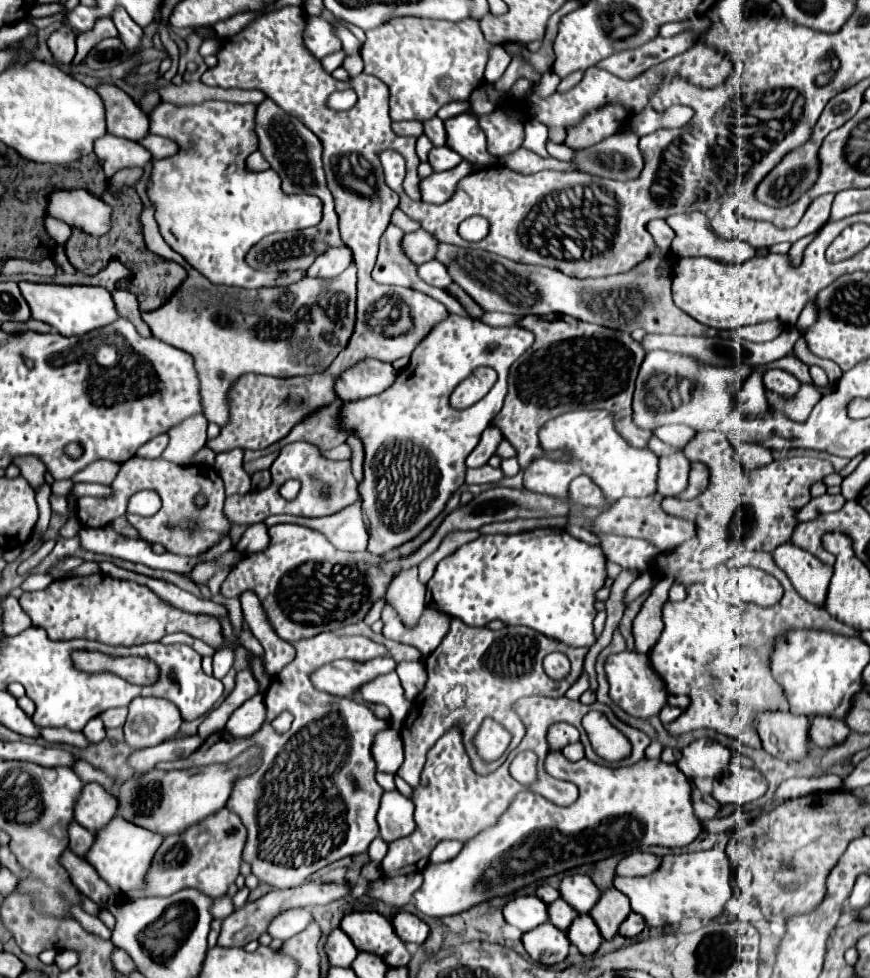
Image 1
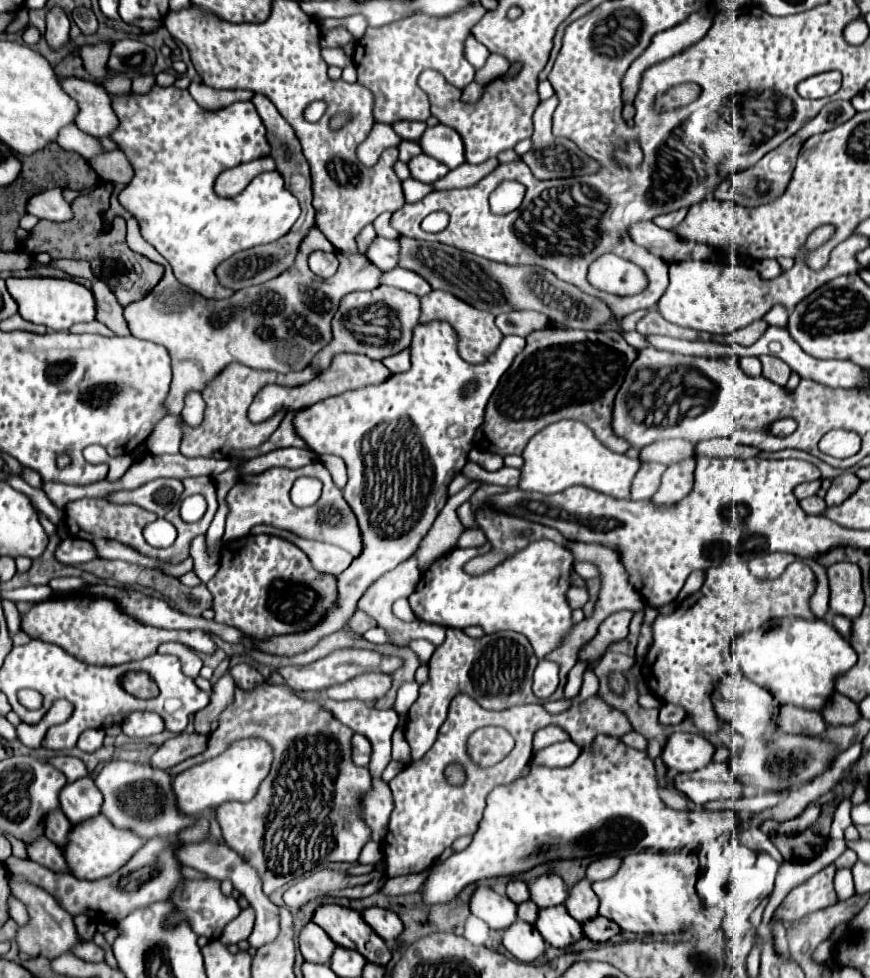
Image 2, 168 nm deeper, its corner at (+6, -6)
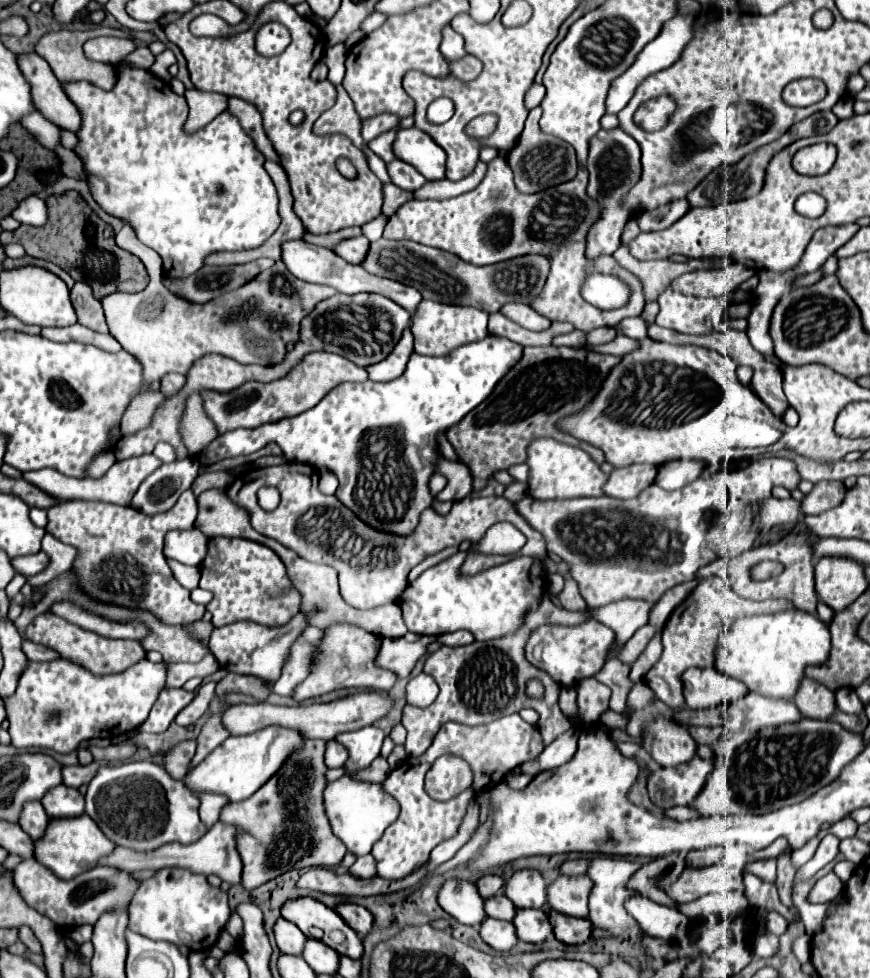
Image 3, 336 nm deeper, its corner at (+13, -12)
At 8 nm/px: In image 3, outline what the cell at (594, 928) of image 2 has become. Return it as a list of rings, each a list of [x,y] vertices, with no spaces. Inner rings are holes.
[[[552,912],[552,924],[556,928],[556,938],[564,944],[584,944],[592,936],[592,924],[586,918],[580,920]]]

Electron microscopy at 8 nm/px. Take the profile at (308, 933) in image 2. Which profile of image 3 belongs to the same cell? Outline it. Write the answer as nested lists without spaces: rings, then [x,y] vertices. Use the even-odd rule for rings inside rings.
[[[280,918],[278,924],[274,926],[274,936],[276,936],[276,944],[282,954],[302,956],[302,950],[304,950],[304,944],[308,938],[298,930],[298,926]]]

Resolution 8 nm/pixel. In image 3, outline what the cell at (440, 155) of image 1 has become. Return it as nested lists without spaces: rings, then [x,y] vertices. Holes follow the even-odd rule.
[[[392,160],[388,164],[388,174],[396,186],[410,190],[410,192],[416,192],[420,186],[426,184],[426,178],[404,160]]]

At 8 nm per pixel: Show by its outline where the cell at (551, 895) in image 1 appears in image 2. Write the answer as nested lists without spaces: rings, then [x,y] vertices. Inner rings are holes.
[[[511,880],[505,886],[505,896],[511,898],[513,902],[525,902],[529,900],[529,892],[527,892],[527,884],[521,880]]]

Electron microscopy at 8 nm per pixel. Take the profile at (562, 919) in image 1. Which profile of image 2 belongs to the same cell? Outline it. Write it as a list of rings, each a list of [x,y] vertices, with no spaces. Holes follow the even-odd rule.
[[[523,902],[523,904],[519,904],[519,920],[533,924],[535,918],[537,918],[537,910],[539,910],[539,908],[537,908],[533,902]]]

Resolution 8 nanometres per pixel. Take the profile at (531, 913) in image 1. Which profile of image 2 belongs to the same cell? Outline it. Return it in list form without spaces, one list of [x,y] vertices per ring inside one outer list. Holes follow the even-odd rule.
[[[487,886],[475,888],[475,892],[469,898],[469,912],[487,922],[493,930],[505,930],[511,922],[515,922],[515,910],[515,902],[511,902],[507,896],[493,892]]]

